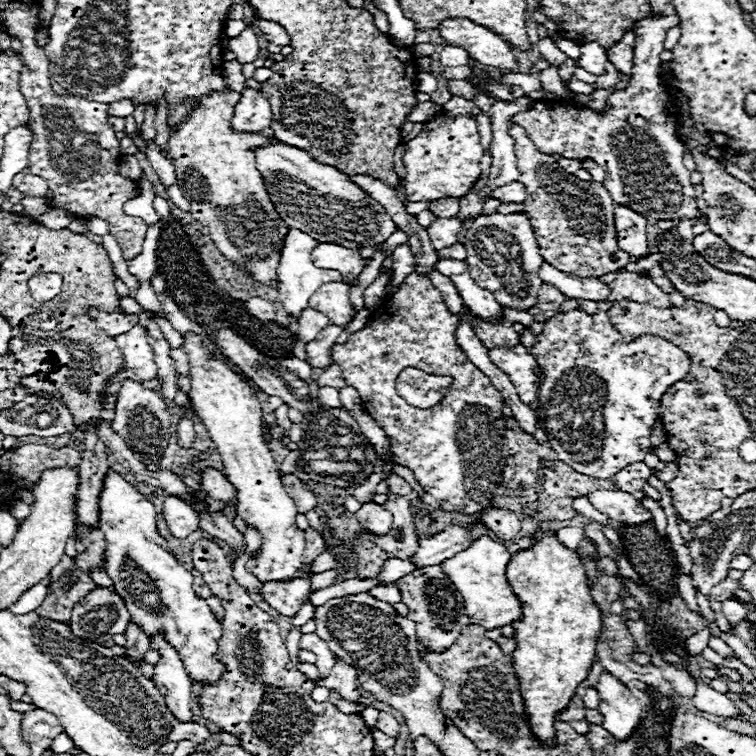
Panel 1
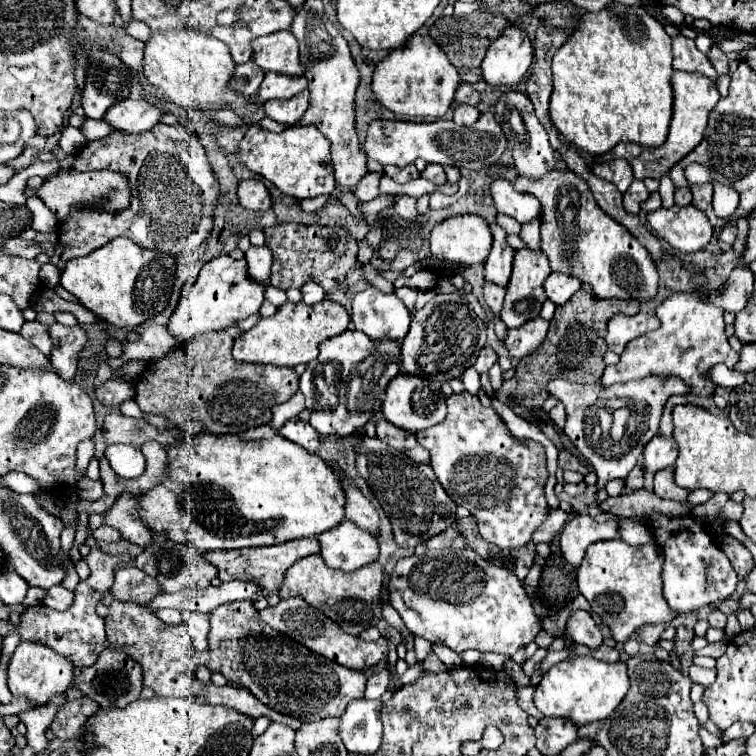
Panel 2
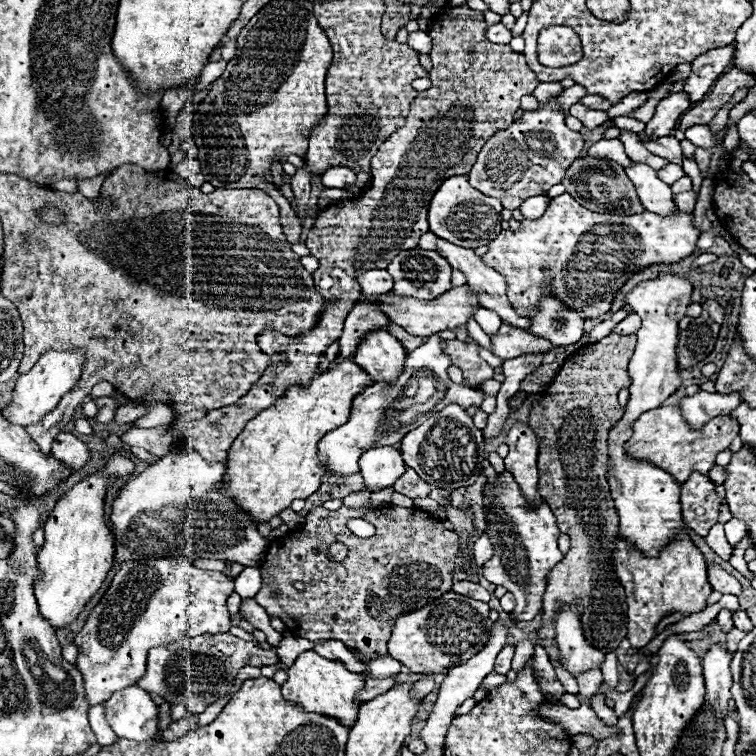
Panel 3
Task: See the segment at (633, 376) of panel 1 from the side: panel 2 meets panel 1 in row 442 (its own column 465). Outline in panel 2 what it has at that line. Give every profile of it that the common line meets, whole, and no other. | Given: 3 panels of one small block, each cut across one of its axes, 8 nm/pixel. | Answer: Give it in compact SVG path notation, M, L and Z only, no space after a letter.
M440 550L436 556L432 554L414 554L414 556L408 556L408 558L402 558L398 560L394 572L390 574L390 582L388 582L388 596L390 596L390 604L392 608L402 616L406 628L414 634L414 636L422 636L434 644L446 644L448 648L452 648L454 652L464 652L468 648L474 648L474 650L480 650L480 652L498 652L498 654L506 654L506 656L514 656L520 648L524 648L526 644L534 642L536 634L542 630L542 624L538 622L538 618L534 616L534 610L530 606L530 600L526 598L524 594L524 588L520 584L520 580L514 576L514 572L506 566L496 566L492 562L486 562L482 560L476 552L472 550Z

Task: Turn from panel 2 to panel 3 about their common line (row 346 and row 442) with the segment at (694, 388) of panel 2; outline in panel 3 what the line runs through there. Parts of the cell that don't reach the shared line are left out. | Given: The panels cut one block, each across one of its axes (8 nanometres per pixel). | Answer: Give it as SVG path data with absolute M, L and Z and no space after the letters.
M664 406L641 414L633 423L632 432L632 438L624 444L626 452L630 452L634 460L650 460L650 464L666 468L674 480L684 484L690 478L690 472L710 472L716 464L716 454L728 450L732 440L738 436L738 422L730 416L718 416L702 430L690 430L682 420L678 406Z

